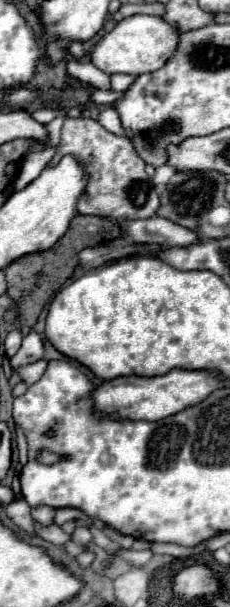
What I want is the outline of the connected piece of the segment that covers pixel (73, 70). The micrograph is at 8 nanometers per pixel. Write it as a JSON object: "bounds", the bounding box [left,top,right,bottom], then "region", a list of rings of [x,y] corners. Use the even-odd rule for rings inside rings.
{"bounds":[67,59,110,90],"region":[[[86,59],[69,60],[67,62],[67,72],[71,77],[86,82],[95,88],[97,88],[97,84],[101,84],[99,86],[100,89],[110,90],[109,75],[98,70],[91,62],[86,61]],[[98,78],[107,79],[100,80]]]}

